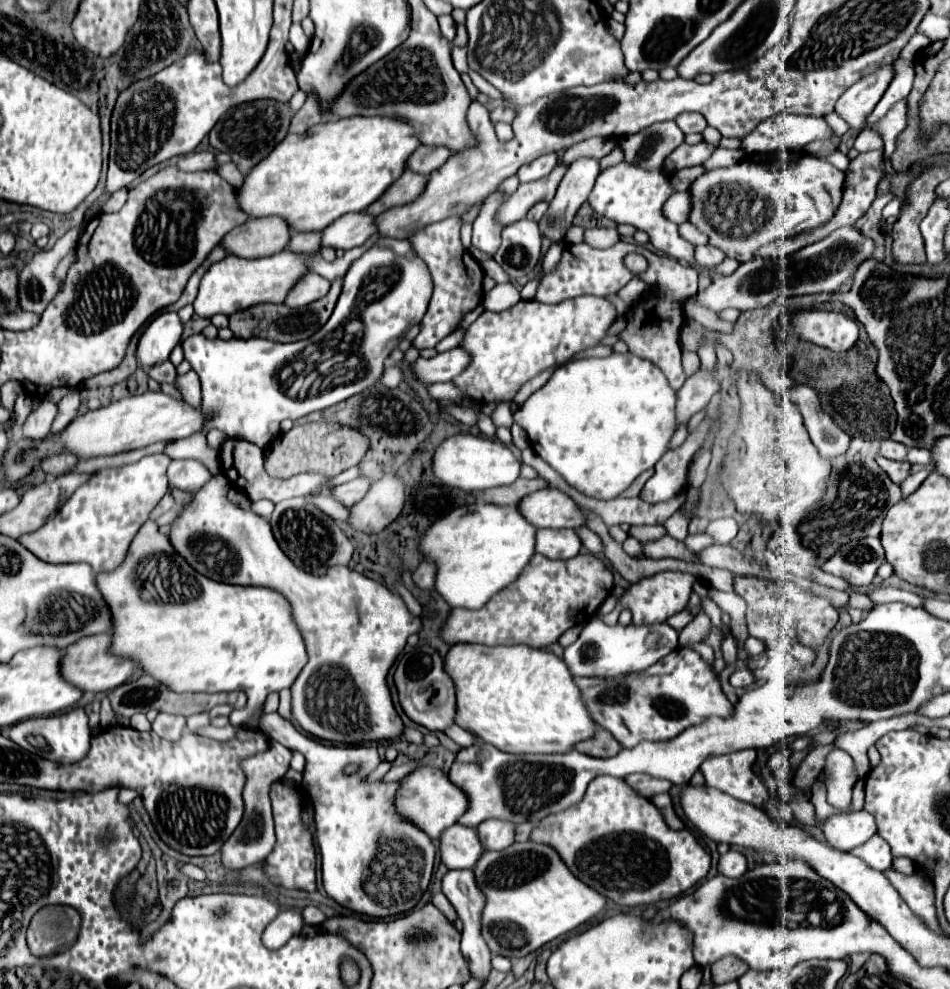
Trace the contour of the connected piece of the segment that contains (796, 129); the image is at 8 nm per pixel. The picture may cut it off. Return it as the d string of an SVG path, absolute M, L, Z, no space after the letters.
M784 113L762 121L742 139L742 149L748 153L804 149L812 141L832 141L837 147L840 145L840 139L828 127L824 117Z

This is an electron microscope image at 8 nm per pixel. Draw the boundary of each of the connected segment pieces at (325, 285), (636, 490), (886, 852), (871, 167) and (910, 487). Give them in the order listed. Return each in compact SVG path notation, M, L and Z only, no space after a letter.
M304 273L296 285L288 291L284 305L288 307L304 307L320 297L324 297L324 293L328 293L330 289L330 281L316 275L316 273Z
M652 469L650 471L644 471L640 477L636 477L636 481L622 493L622 497L638 497L640 495L640 491L642 491L642 487L644 487L644 483L648 481L652 477Z
M876 833L872 835L864 845L856 847L850 851L852 855L860 857L868 867L872 869L878 869L878 871L884 871L888 867L892 867L892 853L890 853L890 847L884 843L884 839Z
M882 151L860 153L856 159L850 161L848 171L844 171L844 175L846 175L846 179L844 179L844 199L840 203L840 209L836 211L836 217L828 225L822 225L820 229L816 229L816 233L806 233L806 235L794 237L790 241L790 253L796 253L798 249L802 249L806 245L812 245L816 241L826 239L832 231L836 231L836 229L840 229L844 225L852 225L856 219L860 219L864 215L864 211L868 211L868 207L870 207L870 203L874 201L874 195L876 195L876 183L882 177Z
M922 469L922 471L918 471L916 475L908 477L904 483L900 483L900 489L902 489L902 497L906 497L906 495L914 493L914 491L916 491L916 489L922 485L922 481L924 481L928 475L930 475L930 471L928 471L928 469Z

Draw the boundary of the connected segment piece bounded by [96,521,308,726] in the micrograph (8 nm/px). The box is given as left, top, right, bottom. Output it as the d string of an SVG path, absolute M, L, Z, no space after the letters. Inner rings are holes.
M146 521L132 539L124 561L114 571L96 575L96 587L102 593L104 601L108 603L112 615L110 651L134 661L136 665L142 667L144 673L152 675L156 681L164 683L168 689L176 693L188 691L220 693L236 689L246 691L246 707L232 711L229 715L230 724L242 725L250 718L259 720L263 713L264 699L274 691L290 687L304 669L304 665L308 663L304 639L300 637L300 631L292 621L288 601L284 601L280 593L266 587L238 587L228 583L216 583L198 573L196 577L200 579L196 581L190 579L190 587L194 585L192 597L188 601L186 599L182 601L182 591L186 589L186 585L180 567L188 567L188 563L180 553L174 551L168 535L162 535L154 521Z

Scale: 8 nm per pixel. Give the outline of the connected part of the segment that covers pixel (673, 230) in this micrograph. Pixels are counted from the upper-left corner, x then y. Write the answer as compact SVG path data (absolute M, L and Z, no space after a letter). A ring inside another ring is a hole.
M618 163L618 165L614 165L614 167L610 167L610 169L606 169L598 175L594 191L590 193L588 201L598 215L608 217L608 199L616 199L616 223L634 225L636 229L648 233L650 243L658 251L662 251L662 253L666 253L674 259L684 259L686 263L690 263L693 267L700 267L694 261L694 245L684 241L678 235L678 225L672 225L672 221L668 221L660 213L660 207L672 195L672 187L670 187L668 179L670 177L664 175L662 171L646 171L646 169L636 169L636 165Z

